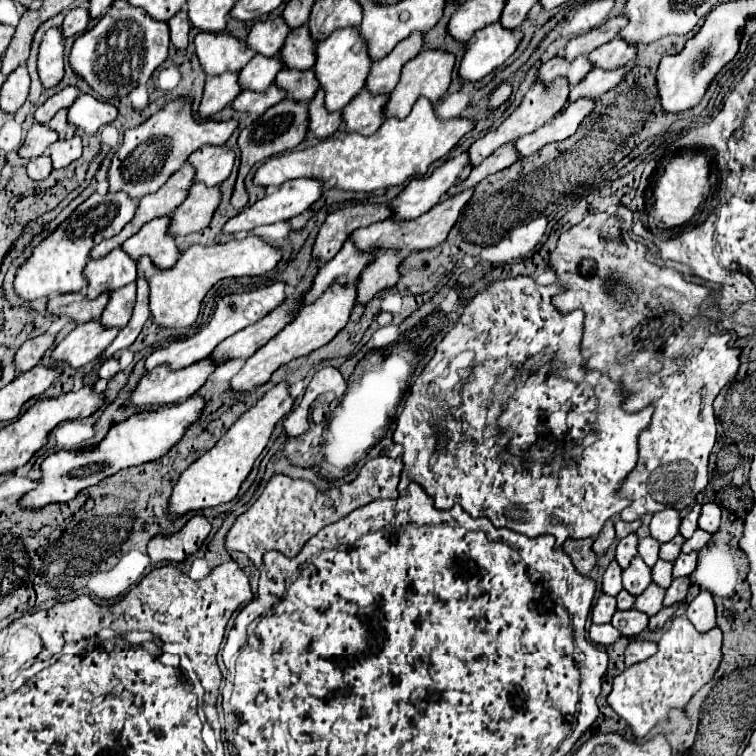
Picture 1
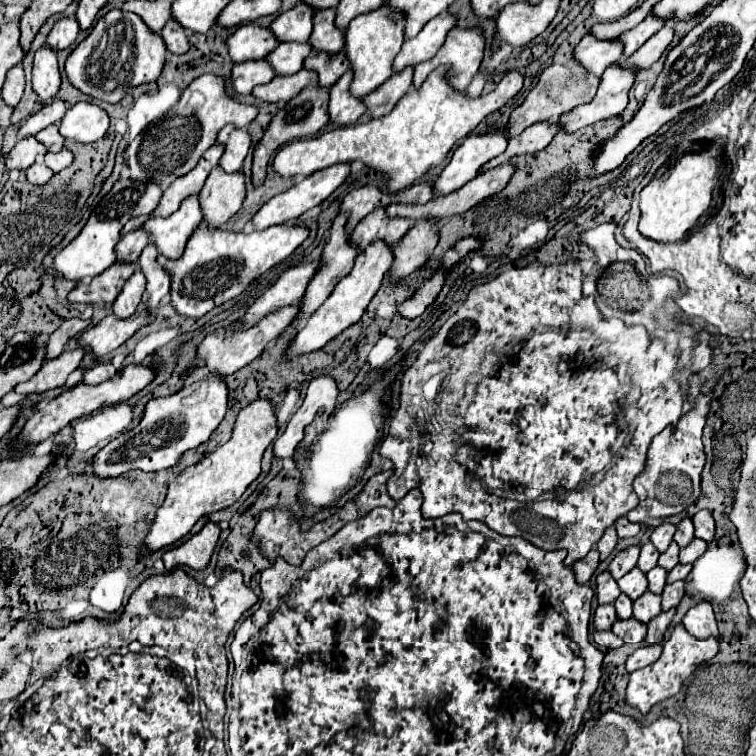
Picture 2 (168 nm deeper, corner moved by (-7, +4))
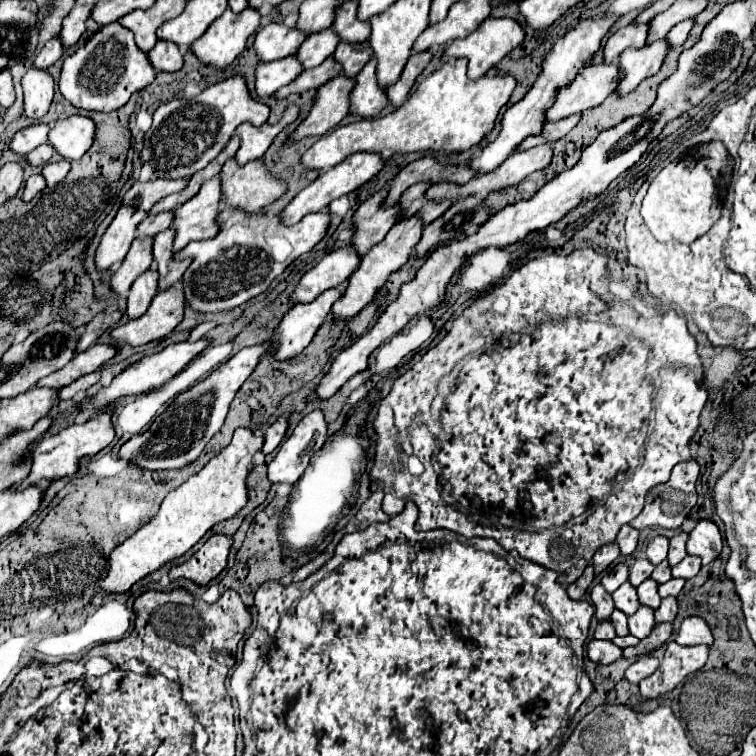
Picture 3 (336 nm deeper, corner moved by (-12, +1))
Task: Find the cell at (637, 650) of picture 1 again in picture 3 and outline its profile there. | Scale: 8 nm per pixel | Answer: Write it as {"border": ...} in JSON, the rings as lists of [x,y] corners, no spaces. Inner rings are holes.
{"border":[[[642,655],[642,657],[638,657],[638,659],[626,669],[626,679],[628,679],[630,683],[638,683],[640,679],[652,675],[652,673],[658,669],[658,665],[660,665],[660,659],[658,659],[658,657],[654,657],[654,655]]]}

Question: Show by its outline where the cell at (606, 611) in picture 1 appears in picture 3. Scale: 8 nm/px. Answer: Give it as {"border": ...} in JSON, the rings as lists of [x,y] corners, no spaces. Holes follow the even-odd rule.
{"border":[[[610,619],[600,621],[598,627],[596,627],[596,631],[594,631],[594,637],[596,639],[614,639],[616,637],[616,629],[614,629],[612,621]]]}

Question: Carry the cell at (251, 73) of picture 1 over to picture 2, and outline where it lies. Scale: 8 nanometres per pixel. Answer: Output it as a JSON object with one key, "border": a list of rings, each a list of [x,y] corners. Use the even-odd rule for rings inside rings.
{"border":[[[283,42],[271,56],[267,56],[267,62],[273,66],[277,76],[289,76],[303,68],[303,60],[311,54],[311,50],[313,48],[307,42]]]}

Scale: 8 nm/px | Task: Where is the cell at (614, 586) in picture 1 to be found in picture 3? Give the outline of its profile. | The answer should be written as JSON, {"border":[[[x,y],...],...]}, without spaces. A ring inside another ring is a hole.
{"border":[[[600,583],[594,585],[594,589],[592,589],[590,595],[592,595],[592,605],[596,609],[598,621],[608,619],[612,615],[612,611],[614,611],[614,599],[612,599],[612,595],[606,593],[606,589]]]}

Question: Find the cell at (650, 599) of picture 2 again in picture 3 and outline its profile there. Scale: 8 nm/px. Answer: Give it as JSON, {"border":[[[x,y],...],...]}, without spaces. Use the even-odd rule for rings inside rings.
{"border":[[[642,605],[630,619],[628,619],[628,625],[630,625],[630,633],[638,639],[644,639],[652,633],[656,621],[654,621],[654,609],[652,607],[646,607]]]}

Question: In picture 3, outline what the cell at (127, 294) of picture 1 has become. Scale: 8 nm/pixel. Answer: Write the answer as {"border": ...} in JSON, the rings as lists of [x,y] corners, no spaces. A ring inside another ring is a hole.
{"border":[[[152,265],[148,271],[144,271],[130,287],[128,299],[126,299],[126,315],[130,319],[136,319],[146,313],[152,297],[156,295],[156,267]]]}

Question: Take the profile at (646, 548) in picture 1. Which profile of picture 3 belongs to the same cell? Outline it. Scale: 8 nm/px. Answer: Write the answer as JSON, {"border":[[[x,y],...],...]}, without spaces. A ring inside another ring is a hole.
{"border":[[[642,557],[642,559],[636,559],[634,565],[630,567],[628,579],[630,579],[630,583],[634,583],[634,587],[638,587],[642,581],[646,581],[652,575],[652,571],[654,571],[654,565],[648,563],[646,557]]]}

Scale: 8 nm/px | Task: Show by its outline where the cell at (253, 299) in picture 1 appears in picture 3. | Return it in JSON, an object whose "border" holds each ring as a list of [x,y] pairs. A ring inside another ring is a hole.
{"border":[[[344,245],[328,253],[316,267],[306,271],[290,295],[290,303],[312,303],[320,293],[340,287],[358,267],[360,257],[354,247]]]}

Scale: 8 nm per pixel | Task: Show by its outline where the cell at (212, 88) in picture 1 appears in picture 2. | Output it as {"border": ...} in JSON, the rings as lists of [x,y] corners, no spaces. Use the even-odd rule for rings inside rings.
{"border":[[[251,60],[233,66],[233,88],[239,94],[251,94],[251,90],[259,84],[267,84],[275,78],[275,70],[267,64],[267,60]]]}

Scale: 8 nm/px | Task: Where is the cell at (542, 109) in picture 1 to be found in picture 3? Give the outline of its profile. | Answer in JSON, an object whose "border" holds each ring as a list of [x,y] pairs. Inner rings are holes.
{"border":[[[588,65],[576,79],[556,91],[554,105],[546,111],[546,121],[558,121],[584,109],[600,105],[616,87],[616,65]]]}

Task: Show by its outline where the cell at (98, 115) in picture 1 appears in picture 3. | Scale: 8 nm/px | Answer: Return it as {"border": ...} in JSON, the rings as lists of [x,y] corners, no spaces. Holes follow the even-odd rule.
{"border":[[[72,115],[54,123],[48,141],[64,159],[72,161],[80,159],[92,147],[94,137],[96,137],[94,119],[84,115]]]}

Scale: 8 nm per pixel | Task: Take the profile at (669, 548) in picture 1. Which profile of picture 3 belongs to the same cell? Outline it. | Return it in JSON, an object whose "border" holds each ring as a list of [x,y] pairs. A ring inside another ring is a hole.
{"border":[[[664,559],[662,563],[656,565],[656,569],[654,569],[654,573],[652,573],[652,579],[656,579],[658,583],[664,583],[664,581],[672,579],[672,567],[670,567],[668,559]]]}

